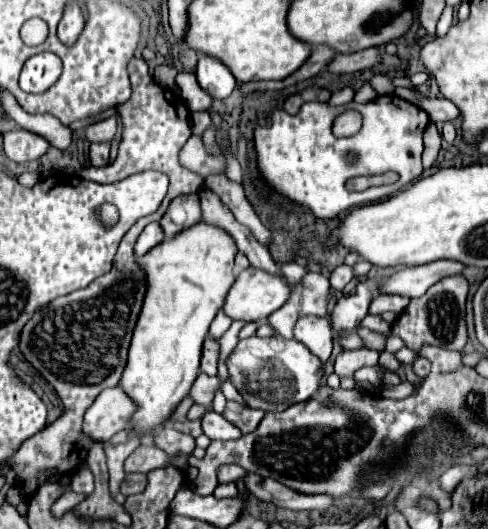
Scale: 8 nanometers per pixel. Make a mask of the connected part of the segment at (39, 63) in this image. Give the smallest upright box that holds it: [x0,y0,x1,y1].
[20,52,61,94]

